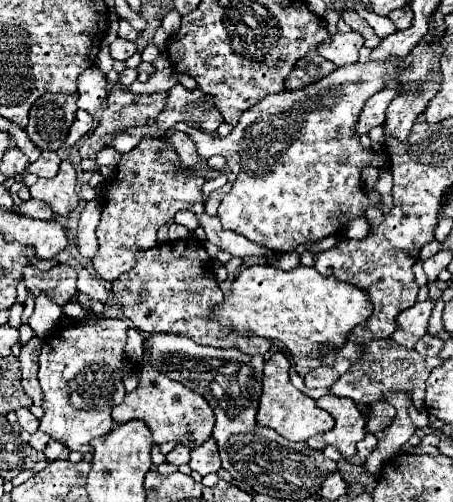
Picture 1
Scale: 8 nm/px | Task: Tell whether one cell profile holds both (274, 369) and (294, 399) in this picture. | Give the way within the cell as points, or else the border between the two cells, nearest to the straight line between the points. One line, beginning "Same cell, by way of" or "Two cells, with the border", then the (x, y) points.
Same cell, by way of (281, 387)

